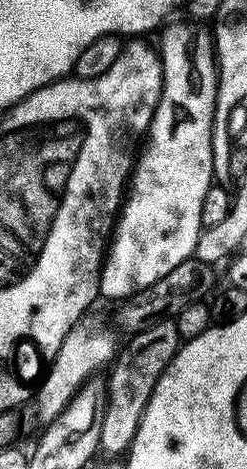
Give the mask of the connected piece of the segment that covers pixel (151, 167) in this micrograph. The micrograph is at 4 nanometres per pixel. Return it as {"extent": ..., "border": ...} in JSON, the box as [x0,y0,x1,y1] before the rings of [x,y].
{"extent":[98,22,218,302],"border":[[[189,22],[190,24],[170,24],[167,23],[161,29],[162,32],[162,48],[160,47],[160,55],[162,57],[162,93],[158,99],[158,105],[154,111],[154,117],[150,119],[150,130],[148,139],[145,141],[144,147],[141,149],[142,157],[137,157],[136,163],[132,168],[132,179],[128,184],[128,195],[125,197],[124,203],[120,209],[120,215],[116,220],[116,227],[112,232],[112,239],[108,244],[108,251],[104,256],[102,265],[102,277],[98,283],[98,291],[103,297],[114,300],[113,302],[121,302],[127,296],[135,296],[140,290],[144,290],[148,286],[152,286],[152,282],[156,282],[156,278],[164,278],[164,274],[168,274],[168,270],[172,270],[175,266],[180,266],[180,262],[191,259],[194,256],[194,247],[198,241],[198,233],[203,231],[202,219],[200,218],[200,206],[204,206],[204,194],[208,194],[211,184],[215,183],[213,174],[213,120],[214,108],[217,106],[217,86],[218,86],[218,61],[215,55],[215,33],[210,33],[207,26],[202,22]]]}

